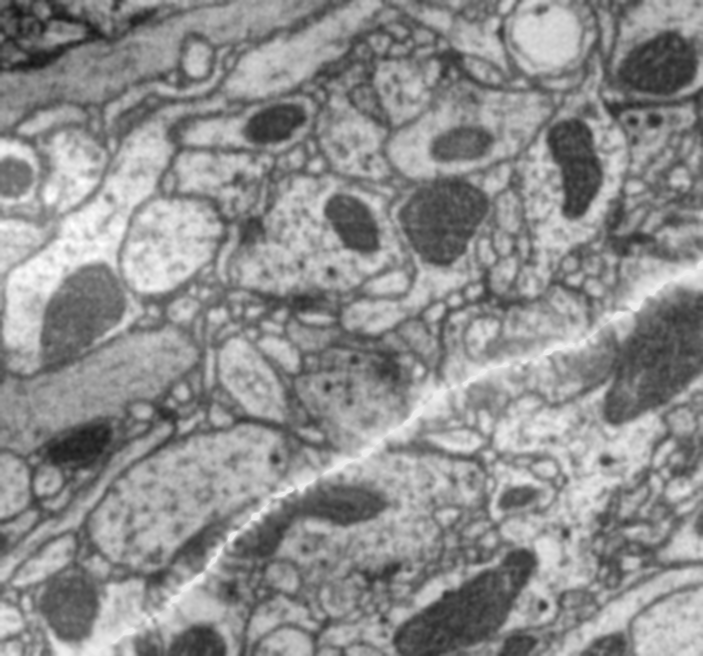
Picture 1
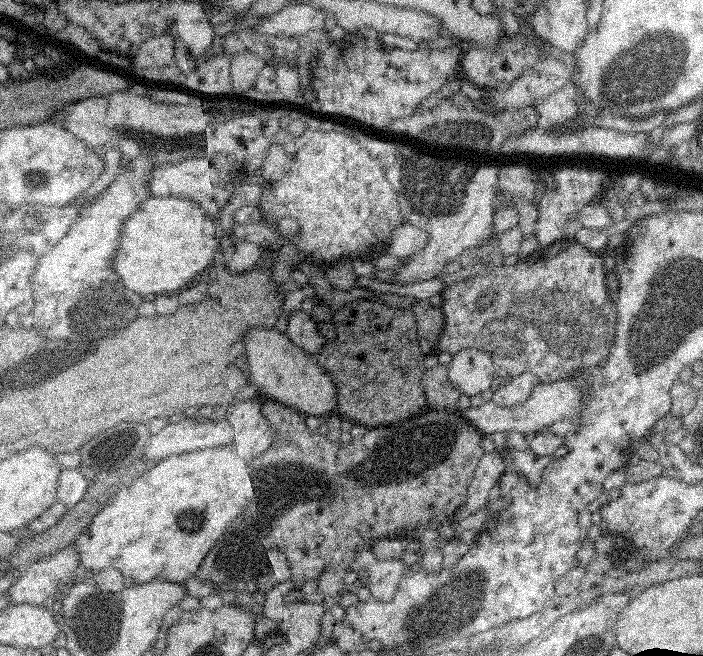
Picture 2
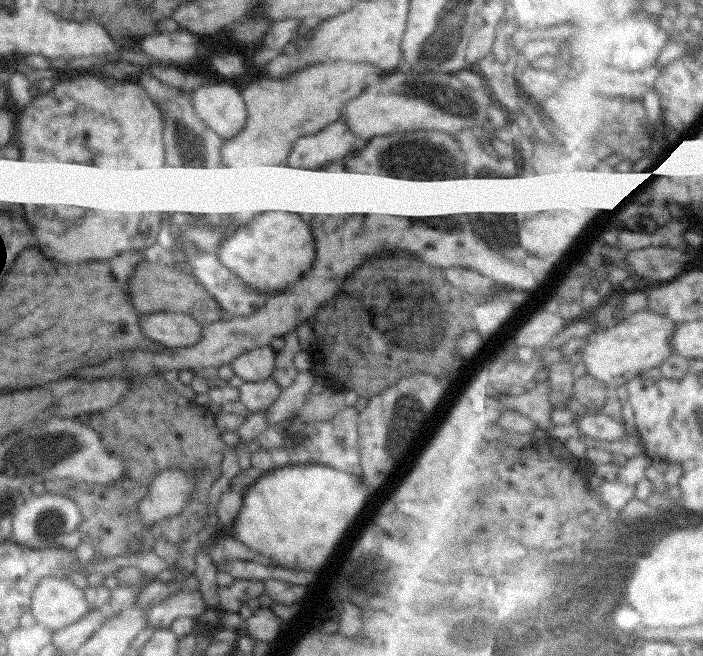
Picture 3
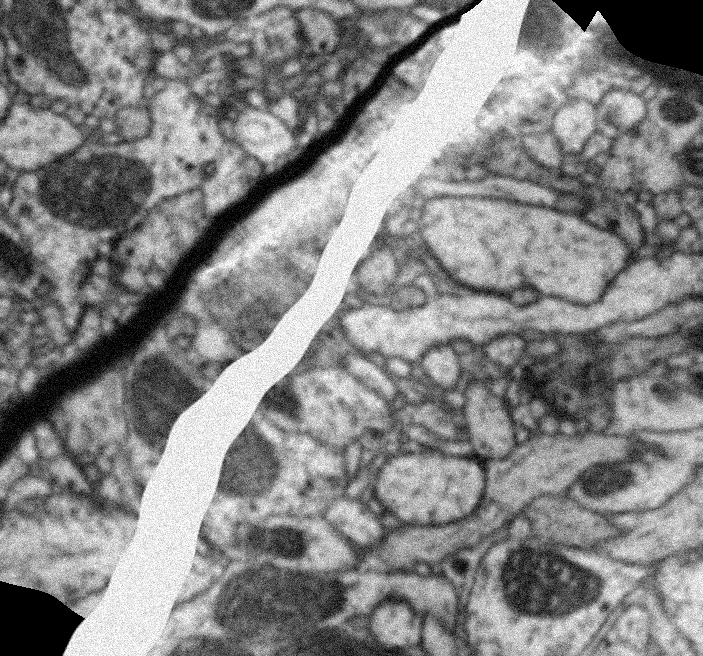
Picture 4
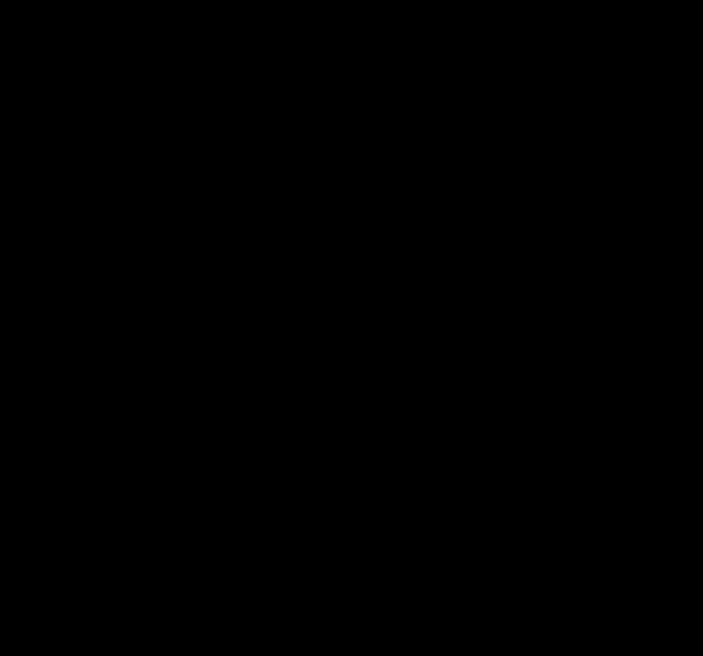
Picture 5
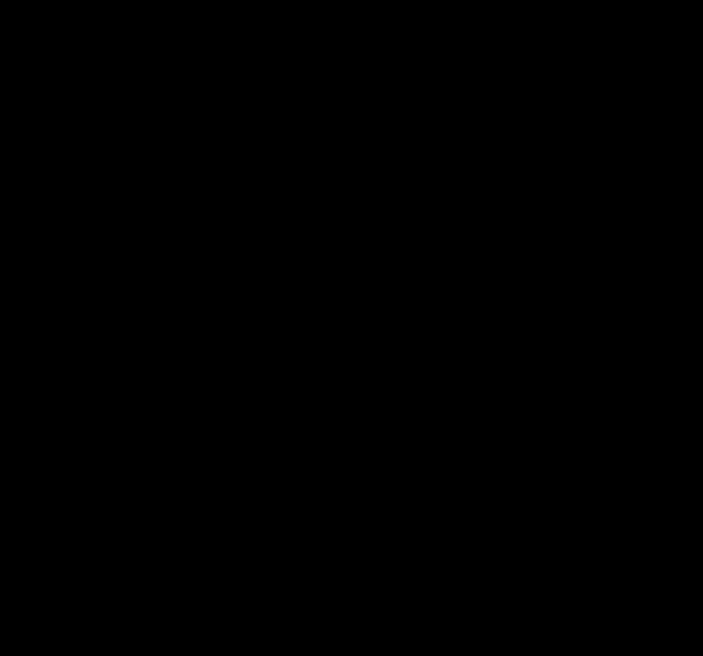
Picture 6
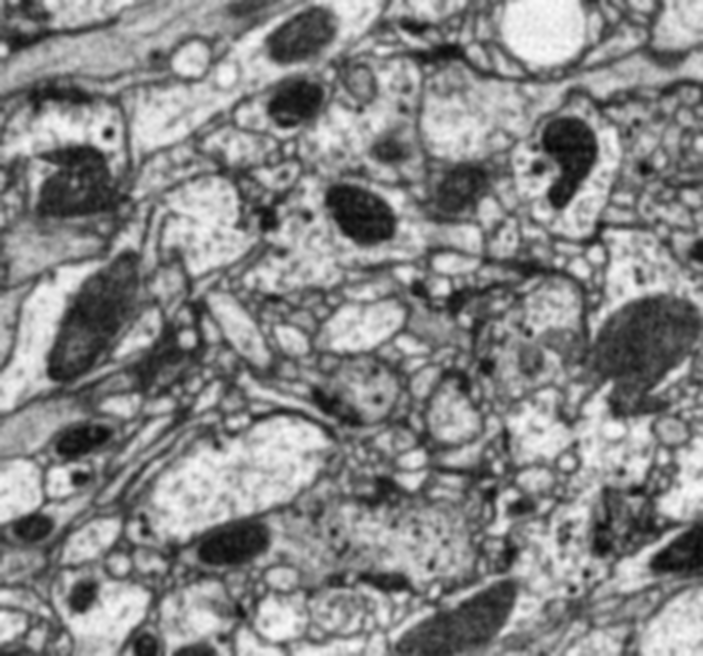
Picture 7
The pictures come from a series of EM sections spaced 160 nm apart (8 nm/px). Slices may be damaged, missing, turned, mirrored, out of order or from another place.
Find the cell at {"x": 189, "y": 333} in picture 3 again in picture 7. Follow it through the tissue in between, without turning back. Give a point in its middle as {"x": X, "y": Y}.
{"x": 240, "y": 331}

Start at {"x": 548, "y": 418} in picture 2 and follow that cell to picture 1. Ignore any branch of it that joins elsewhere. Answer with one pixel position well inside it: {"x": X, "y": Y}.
{"x": 461, "y": 442}

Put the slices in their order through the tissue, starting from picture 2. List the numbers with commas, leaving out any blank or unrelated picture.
2, 1, 7, 4, 3

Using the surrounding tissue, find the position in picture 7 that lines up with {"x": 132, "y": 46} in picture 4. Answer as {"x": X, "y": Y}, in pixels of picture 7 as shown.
{"x": 688, "y": 496}

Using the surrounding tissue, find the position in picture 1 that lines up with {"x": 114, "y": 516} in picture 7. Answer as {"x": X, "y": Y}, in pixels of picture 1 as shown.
{"x": 92, "y": 516}

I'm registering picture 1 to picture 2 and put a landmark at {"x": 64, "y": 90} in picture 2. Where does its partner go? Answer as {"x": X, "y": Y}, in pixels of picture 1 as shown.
{"x": 47, "y": 97}

